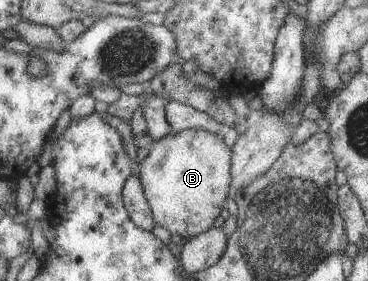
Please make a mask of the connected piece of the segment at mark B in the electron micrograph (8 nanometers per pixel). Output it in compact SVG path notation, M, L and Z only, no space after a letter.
M203 129L171 131L148 150L139 163L137 176L153 221L183 239L211 228L230 190L232 150L225 145L222 135Z

